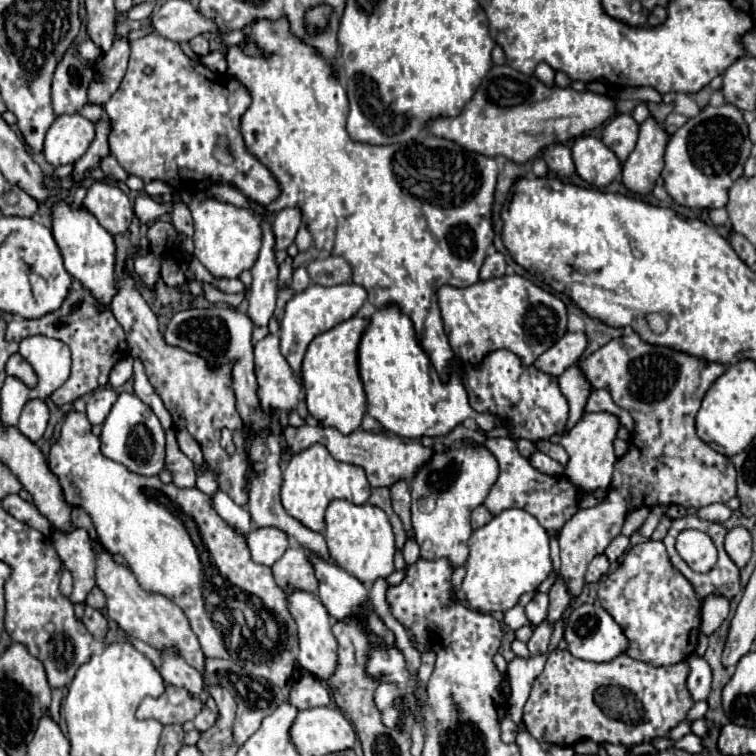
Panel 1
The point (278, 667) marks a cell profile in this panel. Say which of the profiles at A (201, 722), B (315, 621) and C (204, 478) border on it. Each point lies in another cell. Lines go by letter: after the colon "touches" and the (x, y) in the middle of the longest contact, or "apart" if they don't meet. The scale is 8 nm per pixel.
A: apart
B: touches (295, 628)
C: touches (203, 491)

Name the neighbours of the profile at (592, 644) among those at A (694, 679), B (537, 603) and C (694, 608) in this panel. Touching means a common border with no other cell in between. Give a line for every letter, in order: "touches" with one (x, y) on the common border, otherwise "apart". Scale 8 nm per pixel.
A: apart
B: apart
C: touches (616, 623)

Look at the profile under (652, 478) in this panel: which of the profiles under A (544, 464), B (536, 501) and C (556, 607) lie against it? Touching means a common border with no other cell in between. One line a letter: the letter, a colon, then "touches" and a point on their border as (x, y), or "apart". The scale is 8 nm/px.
A: apart
B: touches (568, 519)
C: touches (566, 587)

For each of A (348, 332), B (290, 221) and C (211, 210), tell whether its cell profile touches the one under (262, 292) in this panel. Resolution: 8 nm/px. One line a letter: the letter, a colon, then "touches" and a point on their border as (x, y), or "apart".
A: apart
B: touches (274, 236)
C: touches (260, 246)

